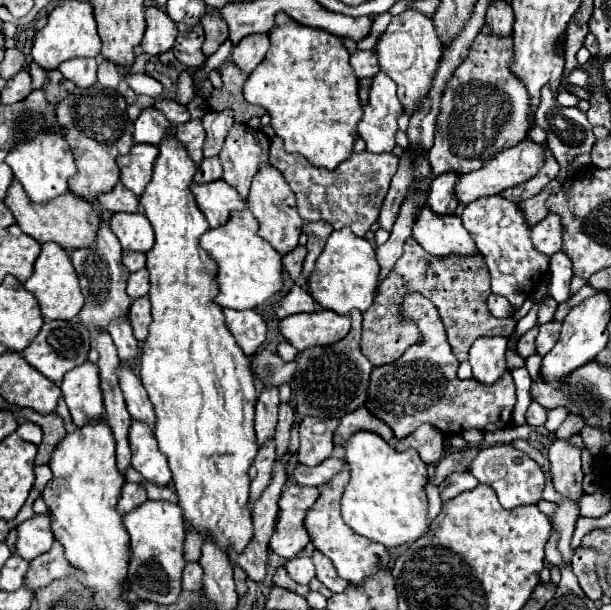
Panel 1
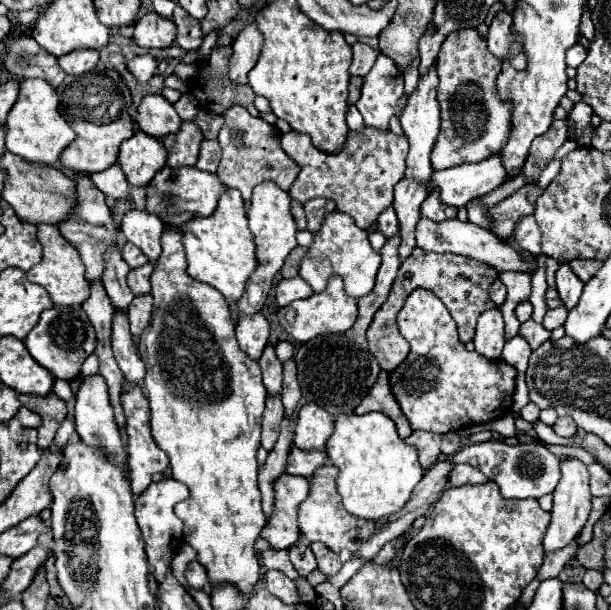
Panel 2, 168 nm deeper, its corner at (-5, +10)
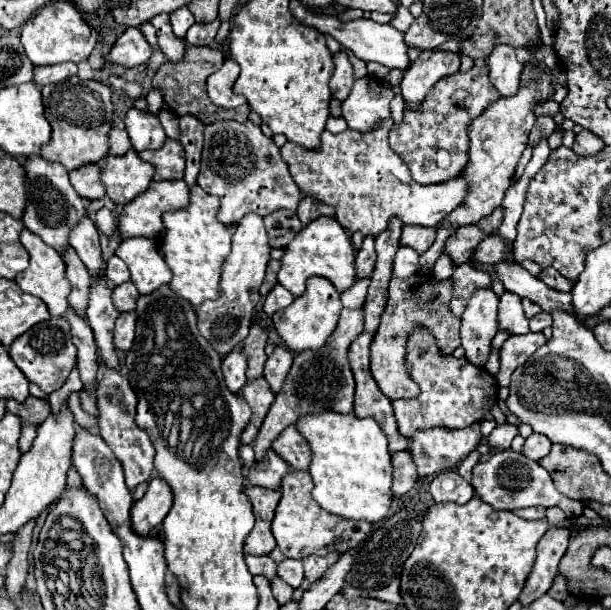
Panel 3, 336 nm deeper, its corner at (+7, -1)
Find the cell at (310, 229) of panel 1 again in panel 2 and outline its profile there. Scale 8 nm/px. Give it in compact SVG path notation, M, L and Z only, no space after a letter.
M322 197L306 201L304 211L306 211L306 217L308 217L308 231L316 233L320 229L320 223L324 221L324 215L332 213L334 209L336 209L336 203L328 201L328 199L322 199Z

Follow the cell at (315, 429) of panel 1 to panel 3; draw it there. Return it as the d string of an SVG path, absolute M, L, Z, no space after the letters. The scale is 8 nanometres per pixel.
M288 426L272 444L272 448L284 458L294 470L308 470L310 466L310 446L306 438L296 430L296 426Z

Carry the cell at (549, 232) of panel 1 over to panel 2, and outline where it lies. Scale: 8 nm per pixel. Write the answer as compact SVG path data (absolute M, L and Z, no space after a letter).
M534 215L522 217L516 223L516 229L512 231L510 239L514 239L522 249L530 251L532 255L540 255L540 229Z

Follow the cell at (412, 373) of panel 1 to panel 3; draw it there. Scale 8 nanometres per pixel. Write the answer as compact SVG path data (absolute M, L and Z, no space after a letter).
M424 326L412 328L408 342L406 342L406 368L410 378L420 386L420 394L410 400L392 400L392 408L398 420L398 430L404 438L412 440L412 436L420 430L430 430L436 426L442 428L466 428L484 418L484 414L490 414L492 404L496 402L498 394L498 380L484 368L470 364L466 358L454 358L452 354L442 354L440 348L436 346L436 340L432 332Z

